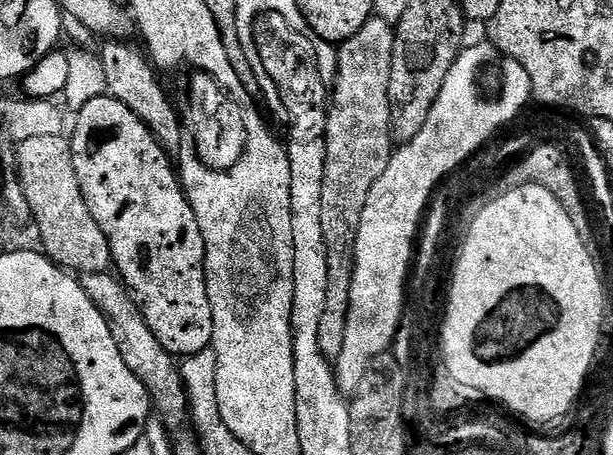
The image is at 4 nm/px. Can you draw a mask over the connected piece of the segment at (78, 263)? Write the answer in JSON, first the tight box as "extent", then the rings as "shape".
{"extent":[16,134,113,273],"shape":[[[64,134],[49,137],[28,137],[16,144],[17,175],[16,182],[21,184],[27,197],[32,226],[37,226],[41,234],[40,250],[49,256],[52,263],[64,267],[70,273],[88,273],[91,271],[109,271],[113,267],[113,254],[107,245],[107,237],[103,237],[103,229],[95,225],[95,217],[91,217],[91,209],[87,209],[87,201],[83,197],[83,189],[75,177],[73,168],[73,149],[70,140]]]}

